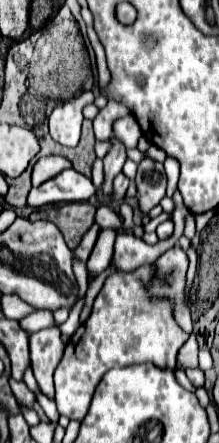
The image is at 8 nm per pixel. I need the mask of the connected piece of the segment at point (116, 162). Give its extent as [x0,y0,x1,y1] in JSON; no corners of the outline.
[100,137,126,195]

